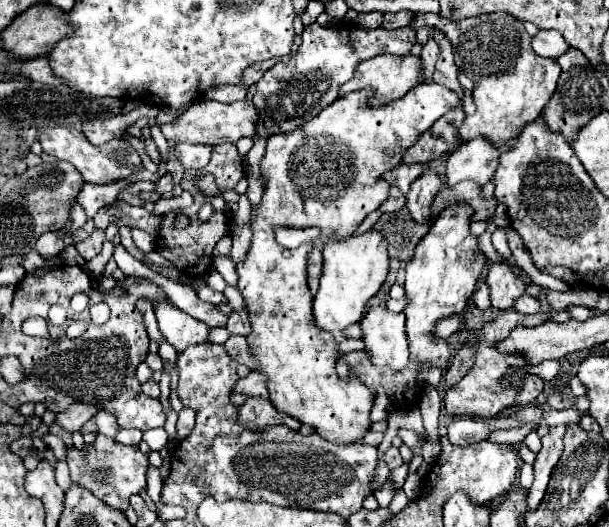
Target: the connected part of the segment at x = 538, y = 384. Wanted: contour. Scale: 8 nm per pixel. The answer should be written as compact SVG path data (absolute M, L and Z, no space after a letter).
M527 376L527 380L523 380L523 388L519 392L519 402L517 404L533 402L539 396L541 390L543 390L543 380L539 376Z

